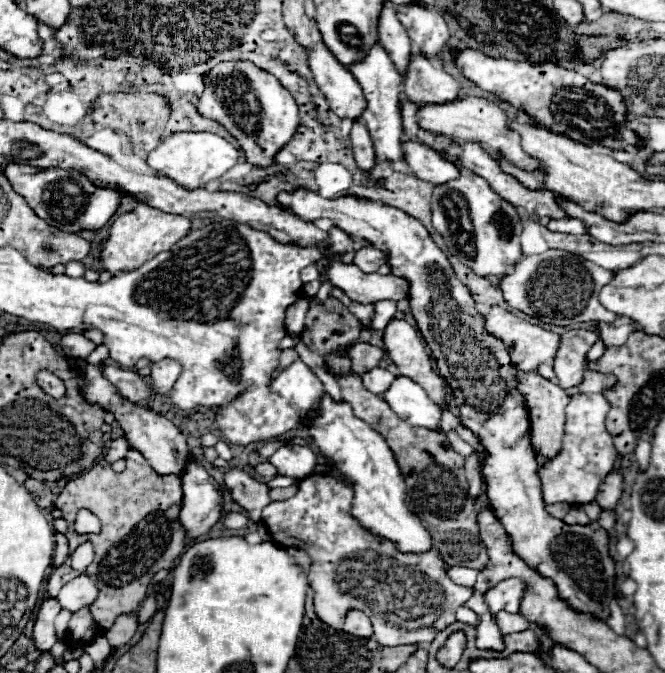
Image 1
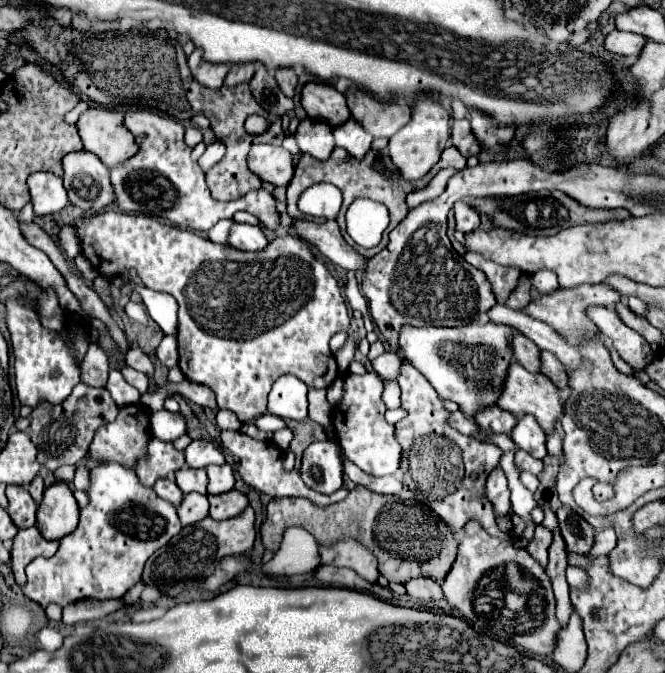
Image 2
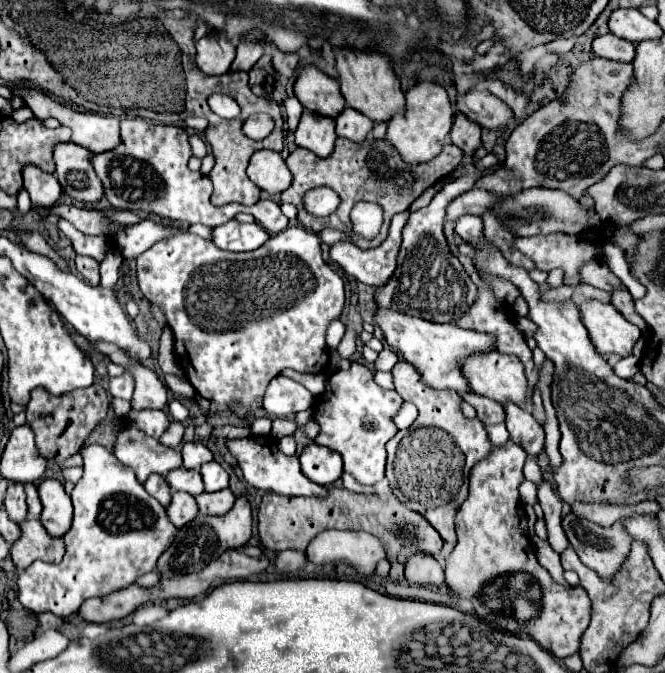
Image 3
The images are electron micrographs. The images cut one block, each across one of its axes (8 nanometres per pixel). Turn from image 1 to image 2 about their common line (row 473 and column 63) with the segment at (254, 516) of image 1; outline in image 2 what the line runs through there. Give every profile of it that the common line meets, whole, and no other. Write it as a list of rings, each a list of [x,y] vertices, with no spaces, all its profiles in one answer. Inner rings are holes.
[[[64,226],[58,234],[60,238],[60,244],[62,244],[62,250],[64,251],[66,257],[70,260],[73,260],[76,257],[76,254],[82,250],[82,244],[74,232],[72,226]]]

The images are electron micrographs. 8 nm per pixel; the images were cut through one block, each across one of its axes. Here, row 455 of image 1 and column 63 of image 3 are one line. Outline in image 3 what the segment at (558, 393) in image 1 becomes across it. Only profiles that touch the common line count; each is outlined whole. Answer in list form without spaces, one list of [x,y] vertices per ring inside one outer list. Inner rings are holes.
[[[26,520],[24,524],[20,524],[20,528],[22,528],[22,536],[14,542],[10,550],[16,568],[24,570],[34,560],[44,560],[44,562],[62,560],[66,552],[64,540],[50,536],[40,520]]]

